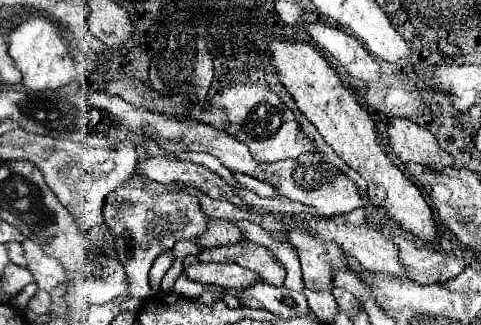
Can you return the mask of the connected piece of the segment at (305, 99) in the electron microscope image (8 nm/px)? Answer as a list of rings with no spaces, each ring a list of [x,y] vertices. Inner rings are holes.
[[[273,37],[267,49],[271,59],[275,61],[279,83],[295,99],[299,111],[317,127],[325,143],[331,145],[335,153],[367,181],[371,203],[383,207],[391,219],[395,219],[413,235],[425,241],[435,241],[437,227],[431,217],[431,207],[423,199],[419,187],[411,179],[407,179],[405,173],[383,151],[371,113],[363,105],[359,105],[357,97],[347,87],[343,87],[335,69],[309,43],[289,43]]]

